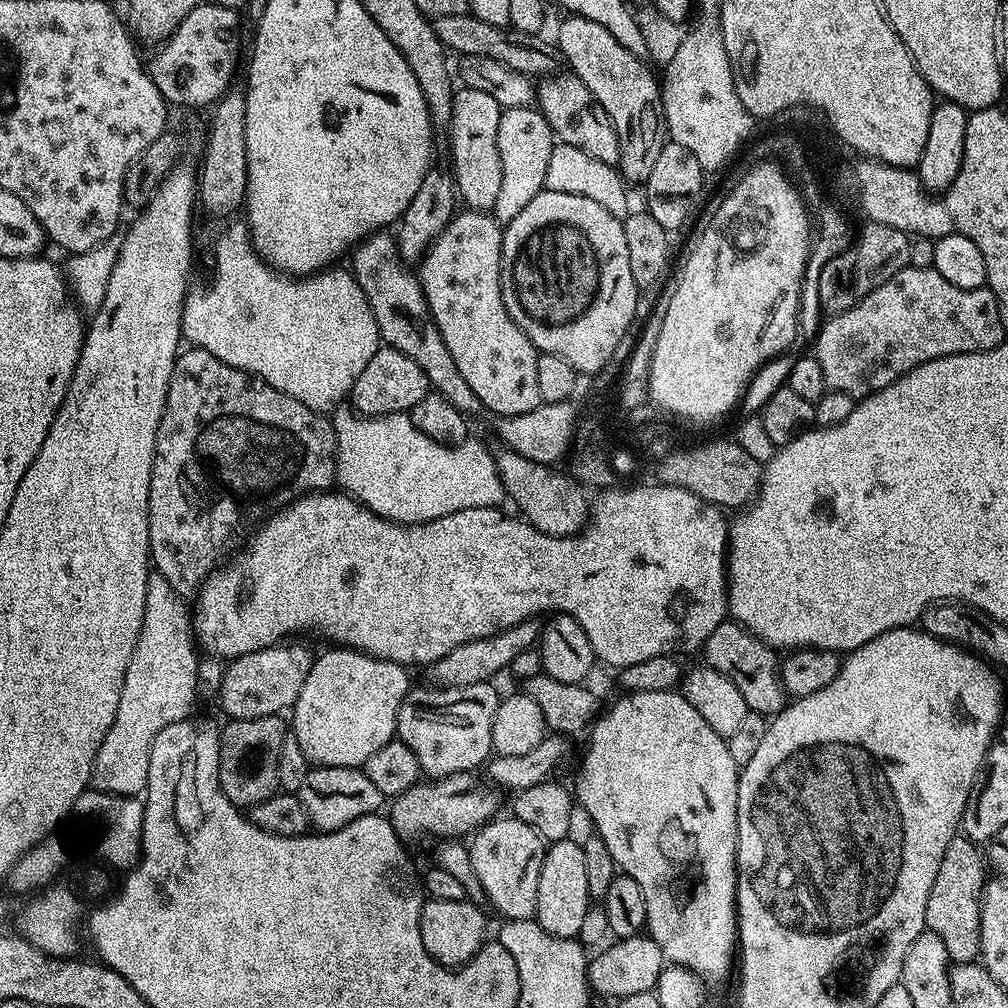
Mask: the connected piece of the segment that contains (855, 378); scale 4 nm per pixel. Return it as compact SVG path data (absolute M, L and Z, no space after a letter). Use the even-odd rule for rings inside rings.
M909 266L898 270L898 274L894 274L894 278L890 278L890 282L882 282L882 286L878 286L878 290L861 296L852 303L856 304L850 305L845 312L840 312L837 316L830 317L821 326L820 333L816 336L814 355L816 361L822 366L822 374L826 378L829 389L833 392L845 392L857 398L870 396L872 393L882 390L886 386L890 386L898 378L905 376L910 370L914 370L918 366L922 366L931 360L946 358L947 356L957 356L958 354L966 354L967 352L985 352L991 348L998 347L999 344L1005 343L1006 340L1006 329L1002 326L998 302L994 298L991 288L985 286L975 288L974 290L962 290L962 286L954 286L954 282L946 282L946 278L942 278L942 274L938 274L938 270L934 267L918 269Z

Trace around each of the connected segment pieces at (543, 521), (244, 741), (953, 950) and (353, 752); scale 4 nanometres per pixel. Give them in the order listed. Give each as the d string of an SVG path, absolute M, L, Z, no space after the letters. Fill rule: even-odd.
M503 446L497 449L494 452L497 474L501 476L507 499L512 499L520 507L519 515L540 533L556 537L575 536L588 523L590 500L584 497L586 492L580 483L563 471L556 472L560 470L555 467L530 462L530 458L522 458L522 454L514 450Z
M277 714L249 720L229 719L227 723L220 733L220 789L237 806L266 802L280 788L278 750L282 750L286 735L285 717Z
M958 834L946 846L942 866L938 866L938 878L930 886L930 898L926 898L926 918L924 927L938 934L946 946L949 961L972 962L980 954L980 893L984 890L986 860L975 843L967 836Z
M332 646L329 649L329 652L313 659L310 674L306 674L306 682L302 682L302 690L290 709L290 734L298 742L309 765L363 769L366 758L370 758L374 750L382 750L382 746L389 744L396 736L396 715L405 694L410 691L409 669L403 664L367 656L355 648Z

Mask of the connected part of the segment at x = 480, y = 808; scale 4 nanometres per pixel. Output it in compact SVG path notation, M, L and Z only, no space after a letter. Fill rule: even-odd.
M459 772L448 776L445 780L421 782L395 797L391 801L390 819L400 839L411 842L411 840L420 840L423 836L460 838L463 837L463 832L471 833L487 824L497 815L498 792L495 787L489 786L483 779L480 781L478 777L479 775L471 772Z

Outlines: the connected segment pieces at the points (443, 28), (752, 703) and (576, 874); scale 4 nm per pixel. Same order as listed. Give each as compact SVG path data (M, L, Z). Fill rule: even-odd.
M468 12L453 16L437 16L432 20L432 28L436 31L445 49L460 52L461 57L485 56L494 58L494 62L502 62L502 66L510 66L510 70L518 70L529 78L547 78L559 73L562 68L562 57L559 48L551 39L544 40L543 35L531 36L516 32L513 28L490 26L490 22L482 22L482 18Z
M725 618L720 623L718 630L714 630L714 634L710 634L710 638L704 641L702 656L705 656L703 659L708 666L733 680L734 685L738 686L739 693L745 698L749 710L760 712L766 718L771 718L786 707L786 693L780 687L780 660L777 649L764 640L759 640L752 631L736 623L735 620Z
M554 840L547 845L542 862L542 874L538 874L538 898L536 899L536 914L534 919L540 923L546 934L554 934L558 938L579 937L582 918L590 907L588 887L586 886L586 858L582 850L573 840Z

